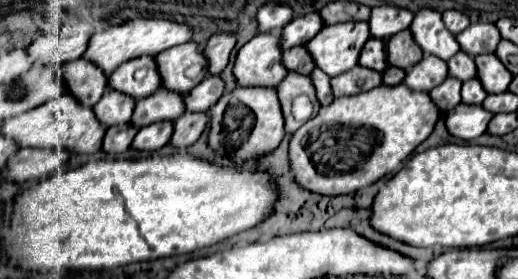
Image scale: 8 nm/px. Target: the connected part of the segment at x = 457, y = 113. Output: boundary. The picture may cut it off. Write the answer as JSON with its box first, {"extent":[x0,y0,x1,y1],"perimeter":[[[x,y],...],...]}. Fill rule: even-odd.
{"extent":[446,103,492,141],"perimeter":[[[460,103],[452,111],[448,111],[448,115],[446,115],[446,129],[456,139],[470,141],[470,139],[480,137],[486,131],[490,119],[492,119],[492,113],[484,111],[480,105],[468,107],[468,105]]]}

